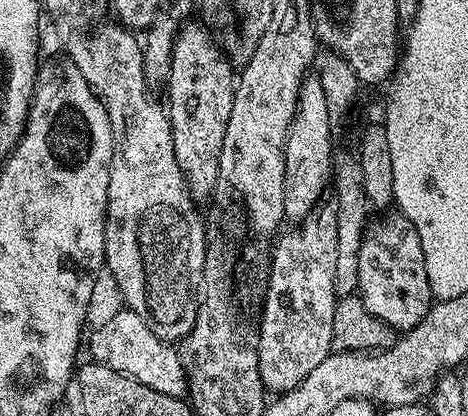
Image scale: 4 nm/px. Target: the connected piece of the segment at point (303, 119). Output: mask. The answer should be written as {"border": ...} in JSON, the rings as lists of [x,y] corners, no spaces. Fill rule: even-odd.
{"border":[[[308,75],[299,88],[297,110],[291,119],[285,142],[285,217],[288,221],[303,220],[324,199],[323,191],[326,188],[328,191],[333,176],[331,131],[333,125],[329,118],[329,106],[325,106],[325,90],[321,90],[318,75]]]}

